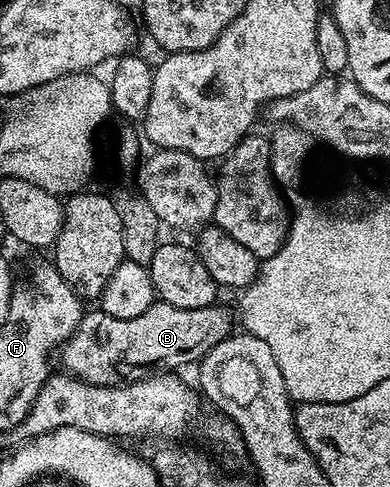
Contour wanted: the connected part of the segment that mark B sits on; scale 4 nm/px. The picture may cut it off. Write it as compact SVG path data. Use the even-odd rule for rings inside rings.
M163 302L150 305L145 313L136 318L114 318L101 310L89 311L80 320L76 332L62 349L64 364L69 373L75 374L87 384L127 384L134 380L143 380L157 370L180 370L183 364L195 365L214 346L233 335L232 312L217 302L202 306L198 310L186 310L170 306Z

